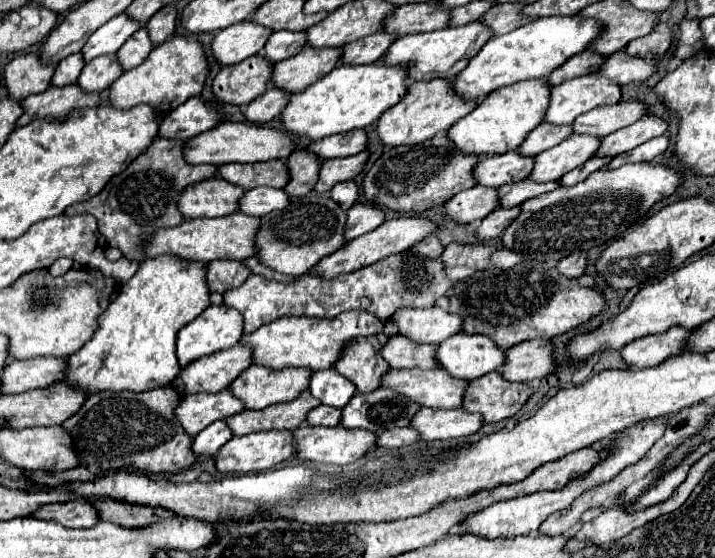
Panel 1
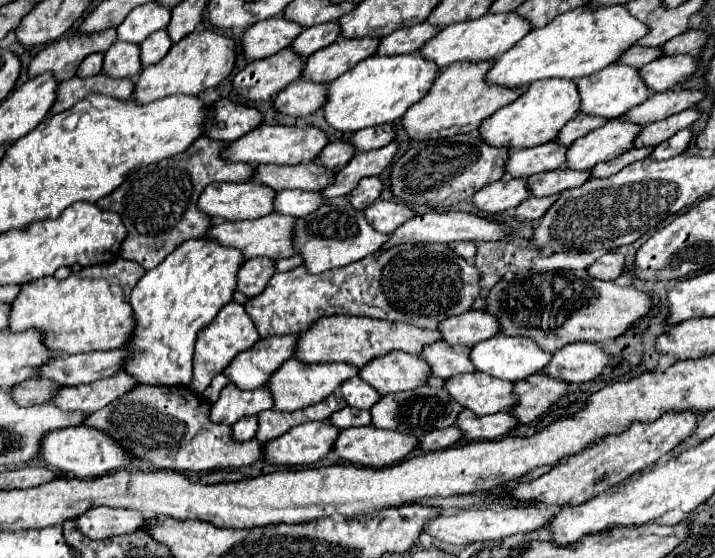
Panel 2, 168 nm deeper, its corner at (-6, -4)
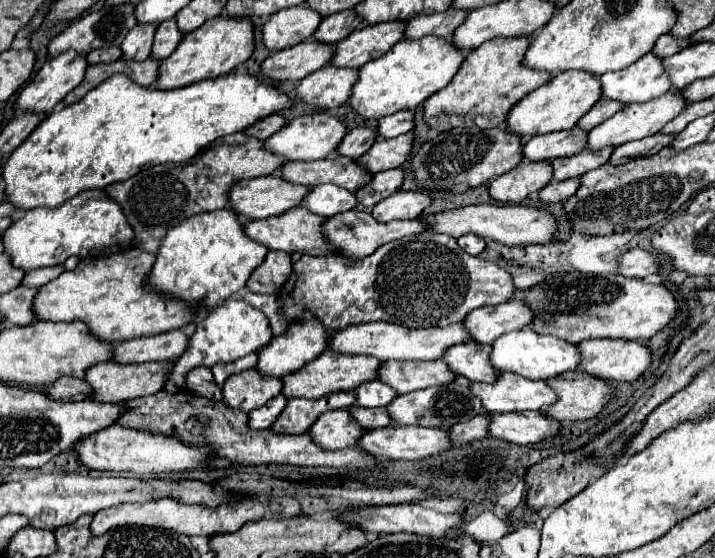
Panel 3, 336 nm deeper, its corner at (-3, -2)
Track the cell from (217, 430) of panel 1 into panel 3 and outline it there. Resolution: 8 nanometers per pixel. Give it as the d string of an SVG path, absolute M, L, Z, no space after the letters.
M279 394L277 398L271 398L265 406L261 406L261 408L249 412L249 426L251 426L253 430L269 428L269 426L279 418L279 414L283 412L285 404L287 404L287 398L285 398L283 394Z

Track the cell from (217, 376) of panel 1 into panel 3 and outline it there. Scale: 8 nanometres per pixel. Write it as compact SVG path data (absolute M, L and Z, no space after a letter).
M317 318L293 322L285 334L273 338L273 340L259 352L257 370L259 370L261 374L265 374L265 376L279 376L279 378L283 378L285 374L299 370L301 366L305 366L305 362L311 362L311 360L317 358L321 352L325 352L327 346L329 346L329 340L331 340L331 332L327 332L325 326L321 326L321 322L317 322Z

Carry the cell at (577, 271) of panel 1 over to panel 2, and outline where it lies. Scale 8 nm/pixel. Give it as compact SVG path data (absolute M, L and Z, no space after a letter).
M606 252L588 268L588 274L596 276L598 280L614 280L622 274L622 270L624 270L624 256L618 252Z

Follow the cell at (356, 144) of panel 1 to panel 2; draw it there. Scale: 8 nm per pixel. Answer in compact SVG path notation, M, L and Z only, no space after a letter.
M382 124L380 128L364 128L360 132L354 132L350 138L350 144L356 148L356 152L376 150L380 146L390 144L394 138L394 130L390 124Z

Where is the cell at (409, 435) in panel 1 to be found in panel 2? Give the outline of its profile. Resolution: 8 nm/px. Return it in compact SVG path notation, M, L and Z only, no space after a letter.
M444 428L444 430L436 430L436 432L428 432L420 438L418 448L424 452L430 450L442 450L442 448L450 448L456 442L460 442L462 434L458 428Z

